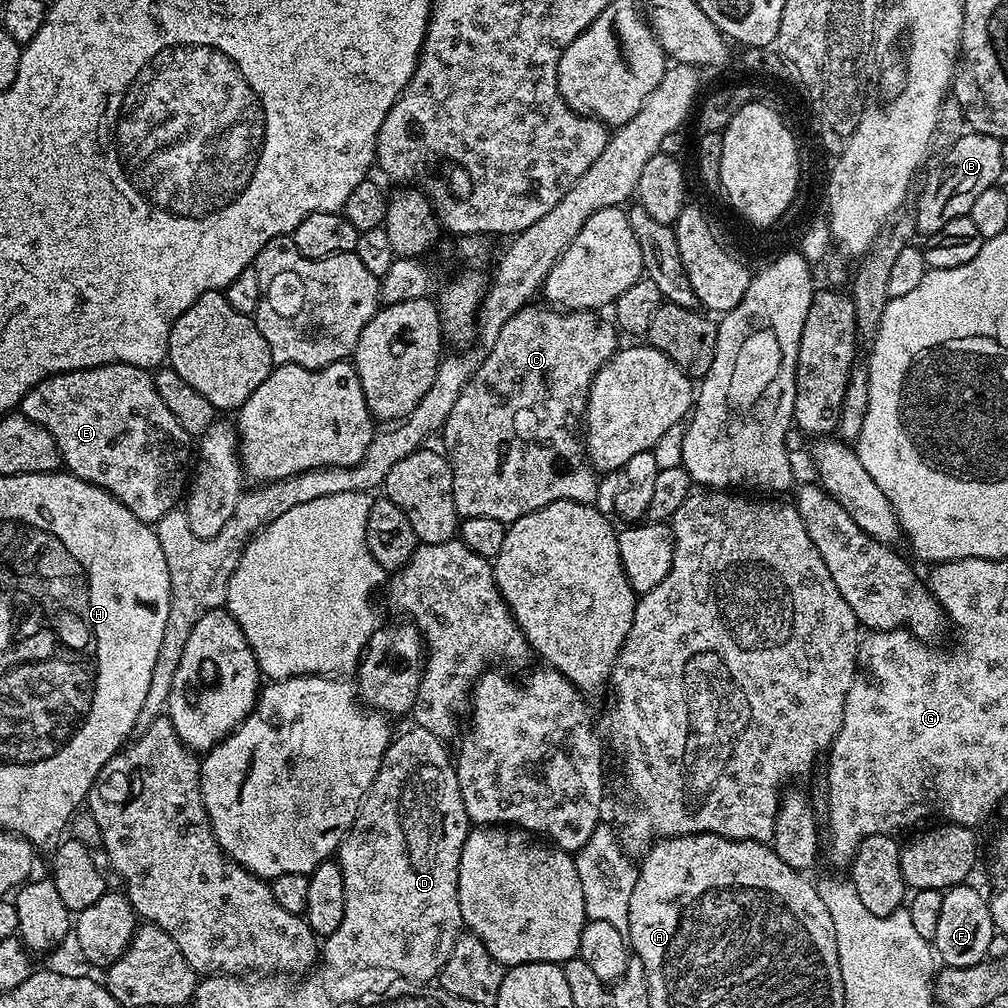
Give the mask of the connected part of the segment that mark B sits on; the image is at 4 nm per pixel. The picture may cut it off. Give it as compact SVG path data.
M965 131L965 136L960 136L952 144L952 149L944 156L944 161L933 170L916 200L916 228L923 234L931 234L942 230L946 222L954 222L954 218L962 218L969 215L971 207L977 201L978 196L987 188L997 183L999 176L1005 171L1002 166L1002 143L993 136L987 136L981 132Z

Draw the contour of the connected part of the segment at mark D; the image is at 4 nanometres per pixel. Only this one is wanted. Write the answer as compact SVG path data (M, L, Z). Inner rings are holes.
M415 726L409 727L409 732L404 732L395 737L392 743L388 745L386 754L382 758L382 766L380 767L379 774L374 778L374 782L370 786L370 790L366 794L366 798L360 804L360 809L356 815L356 821L352 823L352 829L344 835L344 840L338 849L338 863L342 870L342 882L346 882L346 915L342 918L342 926L338 926L338 930L334 930L334 934L330 934L322 944L322 960L332 960L332 964L344 964L344 960L356 960L356 964L388 964L384 970L388 974L398 974L405 976L408 980L424 980L420 982L432 982L437 979L442 970L442 966L446 966L446 958L450 958L450 950L454 950L454 942L458 942L458 938L462 935L462 923L459 912L459 859L462 856L463 843L466 842L468 833L470 831L470 821L466 814L466 806L462 802L462 790L458 786L458 778L456 777L456 765L450 752L447 752L445 741L439 740L430 730L425 728L418 728Z

